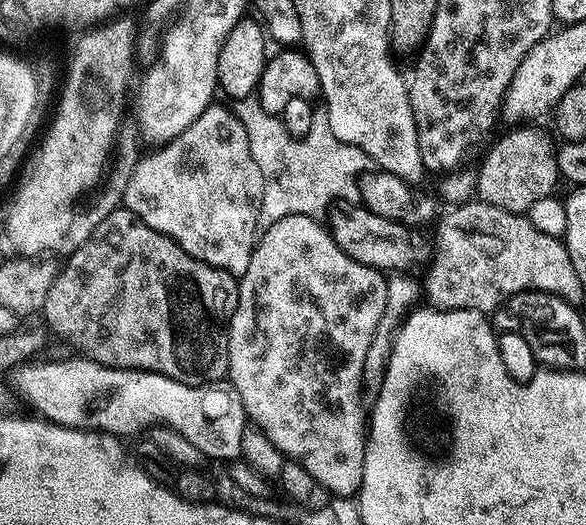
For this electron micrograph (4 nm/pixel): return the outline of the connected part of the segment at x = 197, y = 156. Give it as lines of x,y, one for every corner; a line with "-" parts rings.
212,103
205,111
201,111
201,115
197,115
197,119
193,119
193,123
189,123
189,127
185,127
185,131
181,131
181,135
177,135
172,141
160,144
156,148
159,149
156,153
151,153
148,157
147,154
140,156
138,163
135,164
133,175
125,187
123,205
133,210
149,227
153,227
167,237
171,237
186,253
193,255
193,259
201,259
213,267
229,271
238,279
243,276
243,272
249,267
249,261
253,259
255,246
261,236
259,213
262,211
262,199
266,183
261,168
257,167
257,162
253,159
246,124
243,121
239,122
237,114
230,113
225,106
219,104

